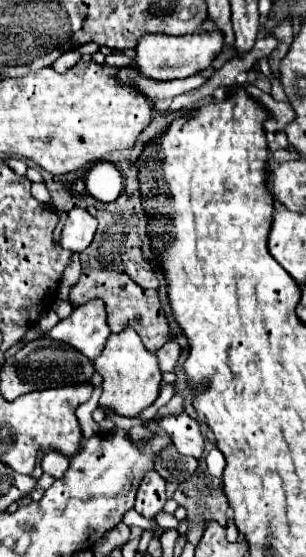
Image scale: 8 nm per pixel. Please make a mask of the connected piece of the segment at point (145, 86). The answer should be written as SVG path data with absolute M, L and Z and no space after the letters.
M120 69L118 79L124 81L124 83L132 83L136 89L140 89L152 101L162 99L162 97L170 97L172 99L172 97L176 97L180 93L198 89L200 85L204 85L208 81L200 73L194 75L194 77L188 77L188 79L178 79L178 81L154 81L154 79L146 79L146 77L138 75L132 69Z

